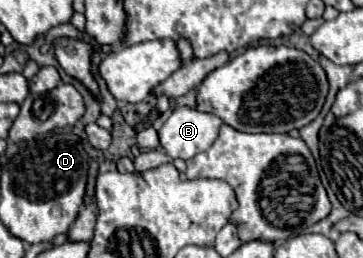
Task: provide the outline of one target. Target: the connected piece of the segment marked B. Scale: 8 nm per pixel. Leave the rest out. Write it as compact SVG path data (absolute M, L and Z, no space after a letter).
M176 107L158 131L160 145L172 159L180 157L186 161L214 143L220 125L220 117L212 113L200 113L192 107Z

